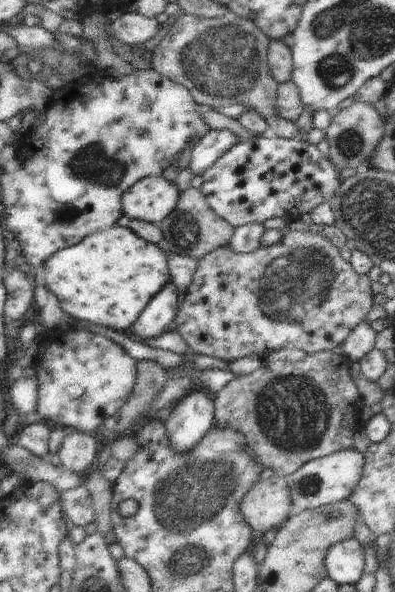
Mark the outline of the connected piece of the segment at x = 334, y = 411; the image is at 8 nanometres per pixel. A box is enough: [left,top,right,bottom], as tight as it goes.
[216,351,365,477]

